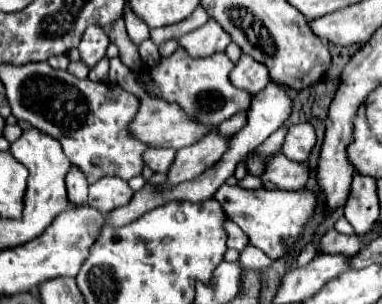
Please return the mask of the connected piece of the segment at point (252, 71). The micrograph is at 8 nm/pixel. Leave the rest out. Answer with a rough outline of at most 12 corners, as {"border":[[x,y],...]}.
{"border":[[242,54],[230,72],[236,88],[254,96],[270,82],[266,66]]}

